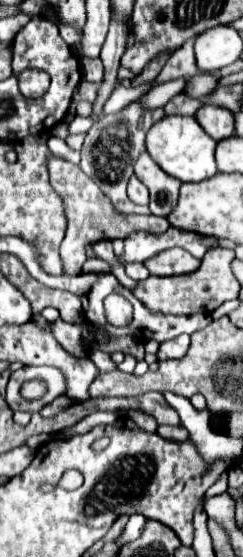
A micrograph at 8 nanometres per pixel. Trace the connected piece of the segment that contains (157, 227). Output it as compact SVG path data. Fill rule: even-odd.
M52 158L50 164L50 184L54 188L54 192L62 198L64 202L64 214L68 220L68 230L66 230L66 238L62 240L62 248L60 248L60 256L62 262L66 264L66 272L70 276L80 274L82 270L82 262L86 260L86 246L88 244L96 244L100 240L126 240L132 232L144 230L150 232L154 236L158 236L158 232L166 232L170 228L166 218L160 216L138 216L138 214L122 214L118 212L112 202L102 194L102 190L80 170L80 166L66 162L66 160L58 160Z

